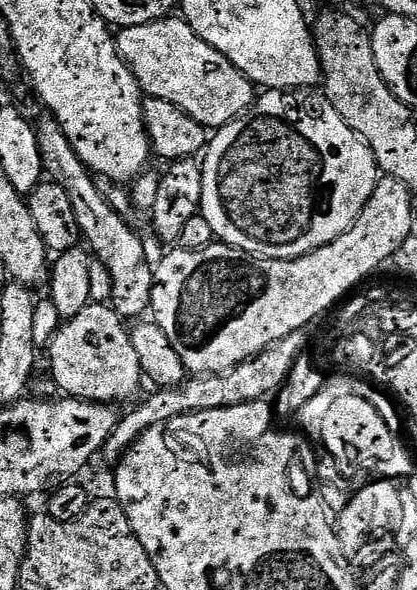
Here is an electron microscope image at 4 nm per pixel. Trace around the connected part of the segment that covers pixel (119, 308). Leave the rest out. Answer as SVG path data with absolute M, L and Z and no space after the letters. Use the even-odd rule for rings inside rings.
M48 112L36 122L36 134L45 175L66 190L74 208L81 237L91 250L93 257L106 266L112 278L109 291L110 305L123 320L141 319L150 310L151 289L154 275L146 262L146 248L125 217L119 215L100 194L96 181L86 165L76 156L75 150L64 136L59 122Z

